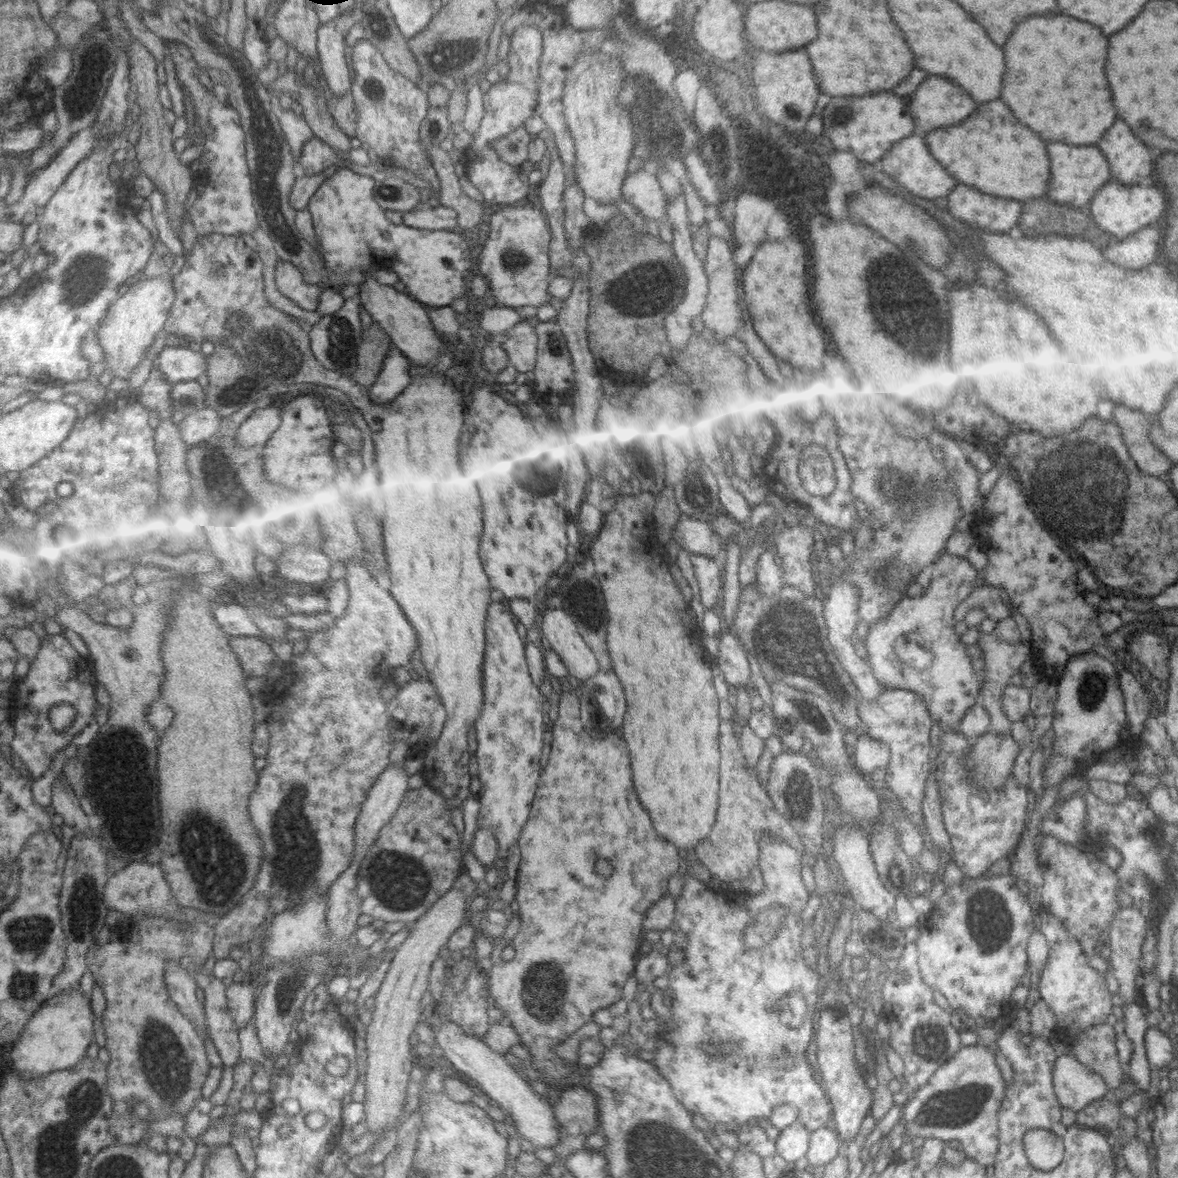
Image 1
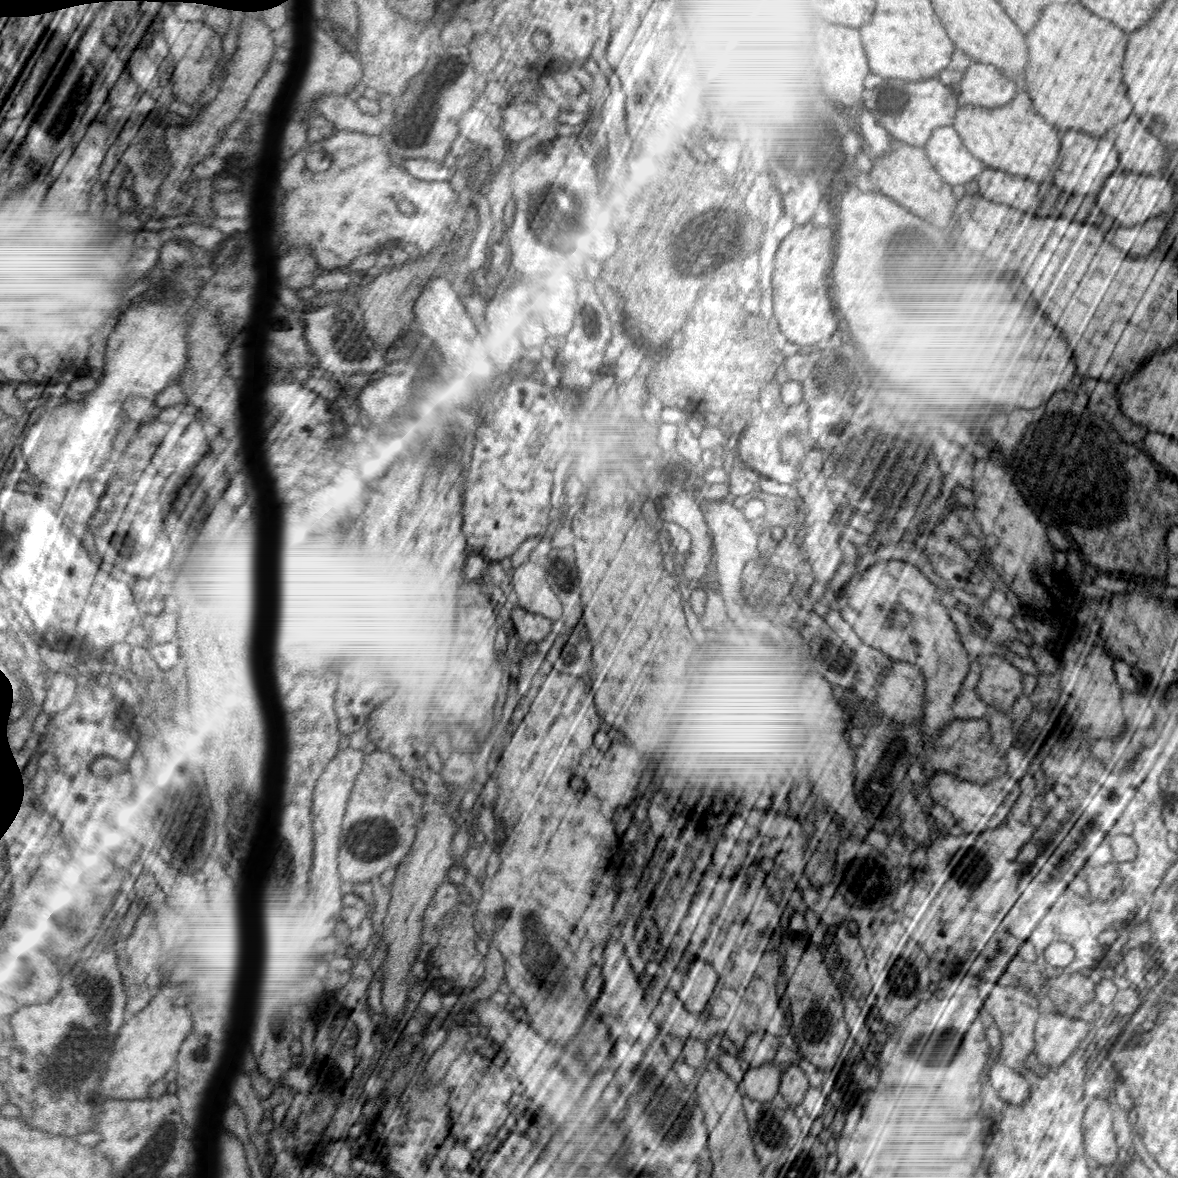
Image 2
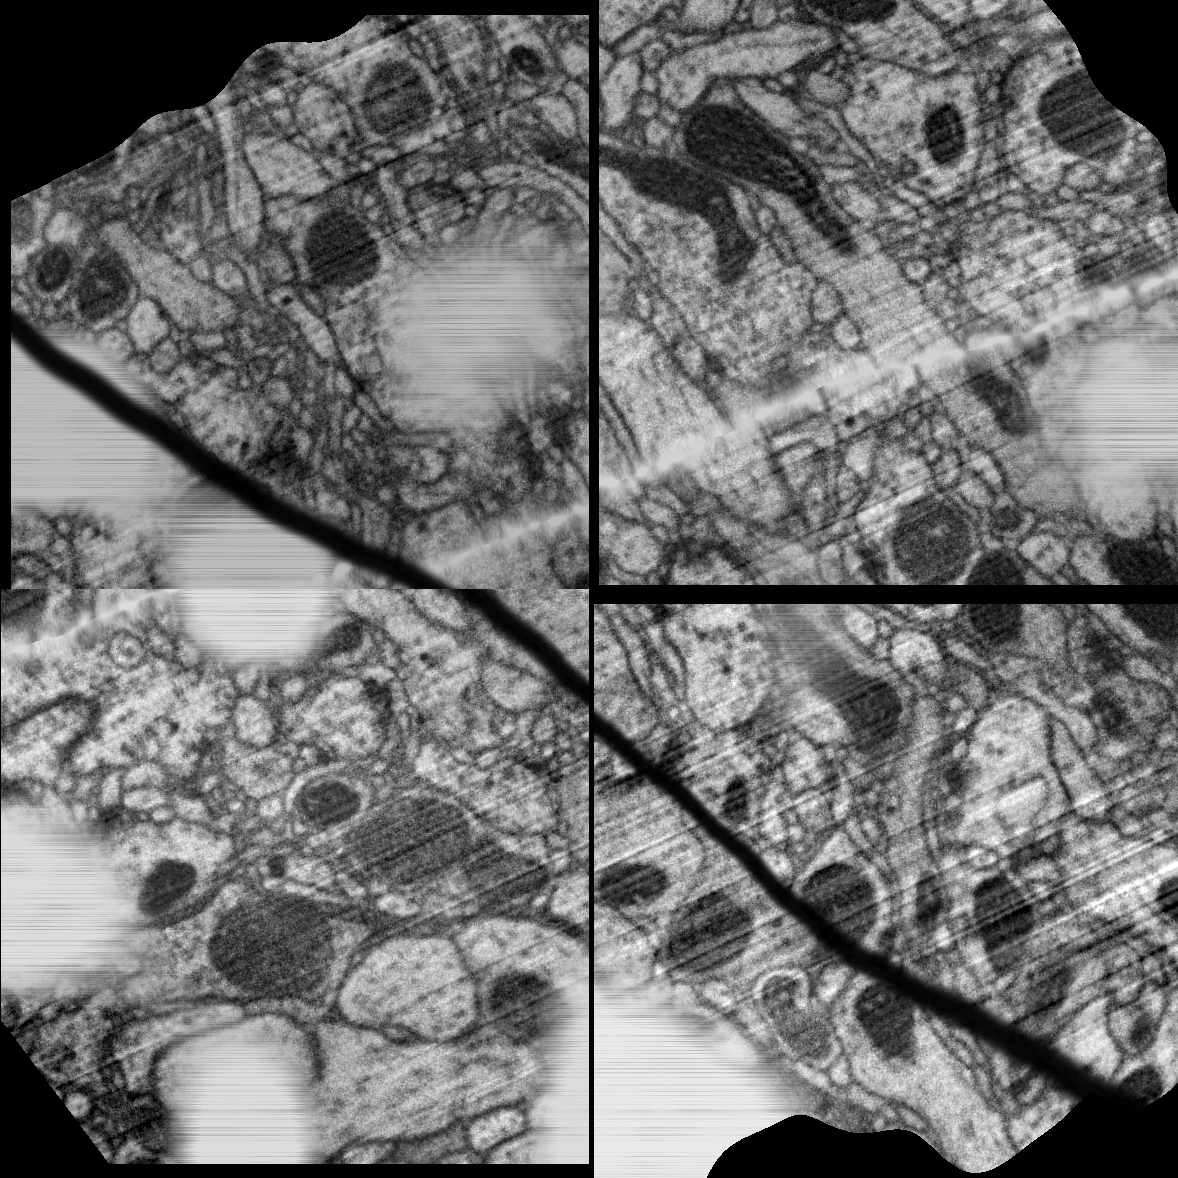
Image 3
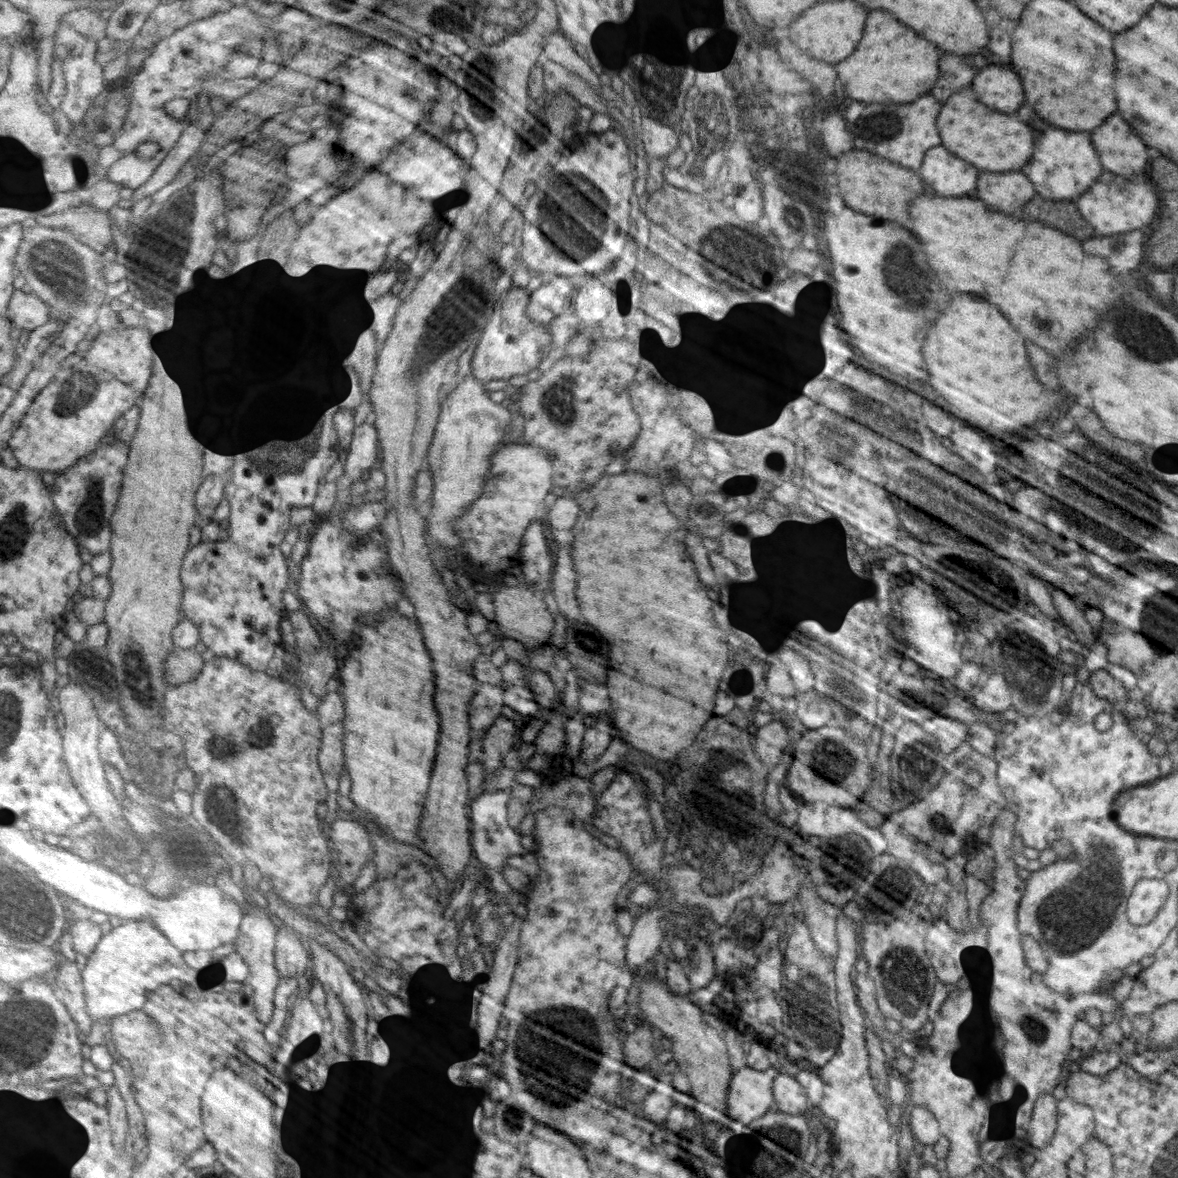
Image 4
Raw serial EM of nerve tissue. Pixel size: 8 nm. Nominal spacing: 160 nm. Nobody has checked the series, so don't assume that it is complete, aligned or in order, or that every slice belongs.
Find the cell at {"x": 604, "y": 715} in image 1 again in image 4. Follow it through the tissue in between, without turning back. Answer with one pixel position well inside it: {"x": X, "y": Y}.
{"x": 596, "y": 738}

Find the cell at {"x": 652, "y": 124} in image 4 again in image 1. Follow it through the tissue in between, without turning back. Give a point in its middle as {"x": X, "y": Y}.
{"x": 640, "y": 187}

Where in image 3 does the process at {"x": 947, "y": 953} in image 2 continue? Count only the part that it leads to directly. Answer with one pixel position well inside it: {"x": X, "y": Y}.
{"x": 114, "y": 542}

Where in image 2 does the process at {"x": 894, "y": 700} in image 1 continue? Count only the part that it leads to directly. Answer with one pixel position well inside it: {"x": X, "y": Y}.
{"x": 900, "y": 697}

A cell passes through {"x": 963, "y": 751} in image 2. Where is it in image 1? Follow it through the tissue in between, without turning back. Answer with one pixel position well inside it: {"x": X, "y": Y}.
{"x": 992, "y": 759}

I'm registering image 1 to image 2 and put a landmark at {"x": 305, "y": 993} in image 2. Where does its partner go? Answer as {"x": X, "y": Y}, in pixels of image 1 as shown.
{"x": 309, "y": 1008}

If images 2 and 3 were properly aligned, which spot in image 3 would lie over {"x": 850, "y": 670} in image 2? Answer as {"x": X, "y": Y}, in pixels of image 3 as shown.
{"x": 344, "y": 636}

